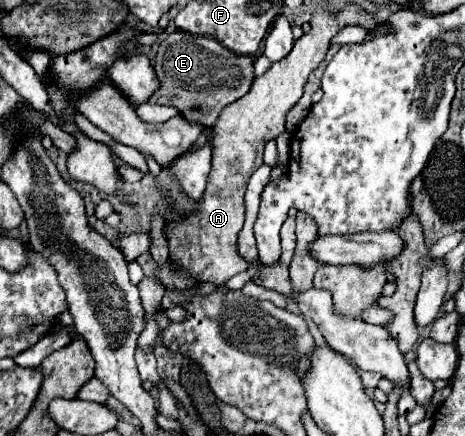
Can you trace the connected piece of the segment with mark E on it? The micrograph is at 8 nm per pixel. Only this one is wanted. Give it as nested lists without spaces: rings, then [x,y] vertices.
[[[184,31],[170,33],[158,49],[154,69],[162,87],[152,95],[150,103],[170,105],[180,111],[184,119],[200,125],[214,125],[220,111],[244,97],[254,81],[254,61],[248,55],[236,55],[224,49],[212,37],[200,37]]]

